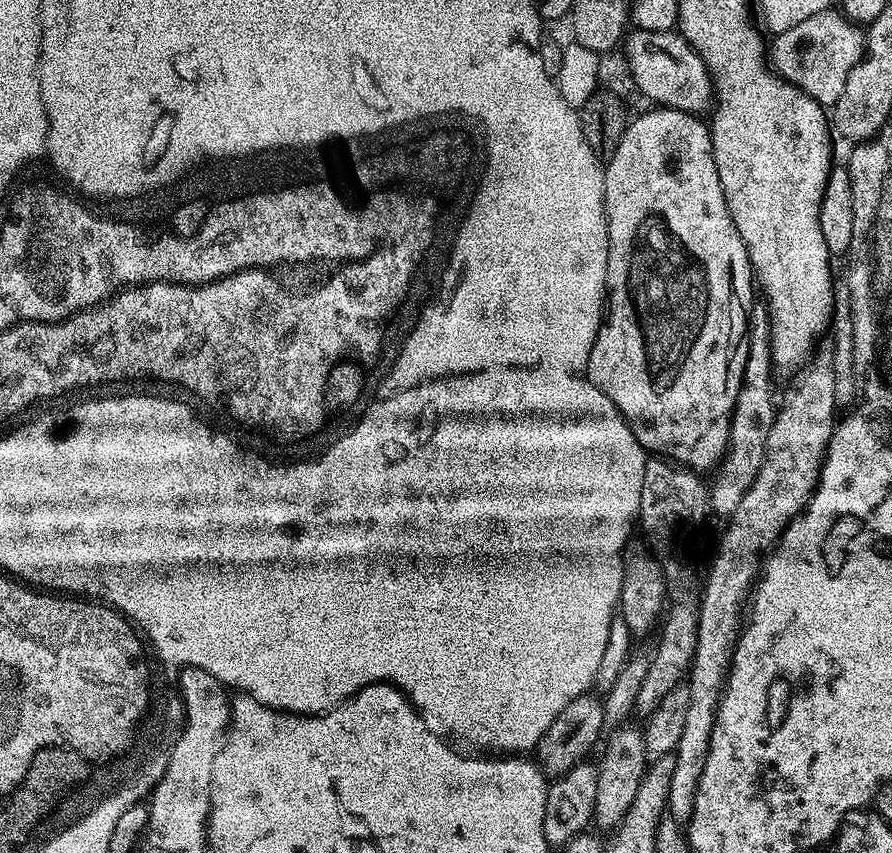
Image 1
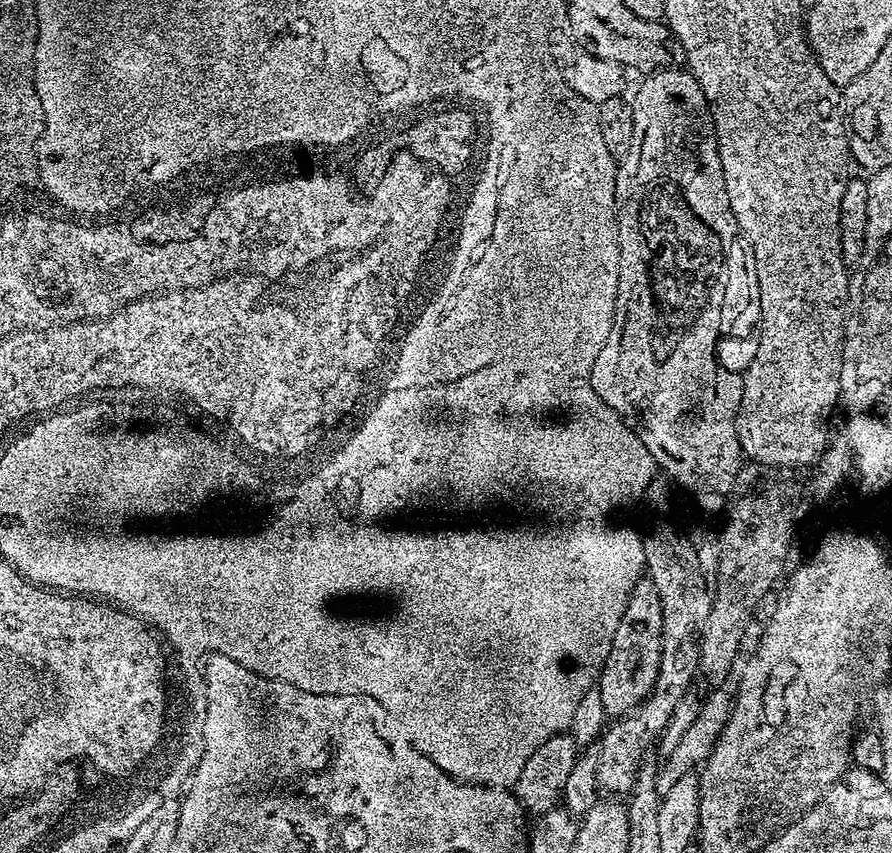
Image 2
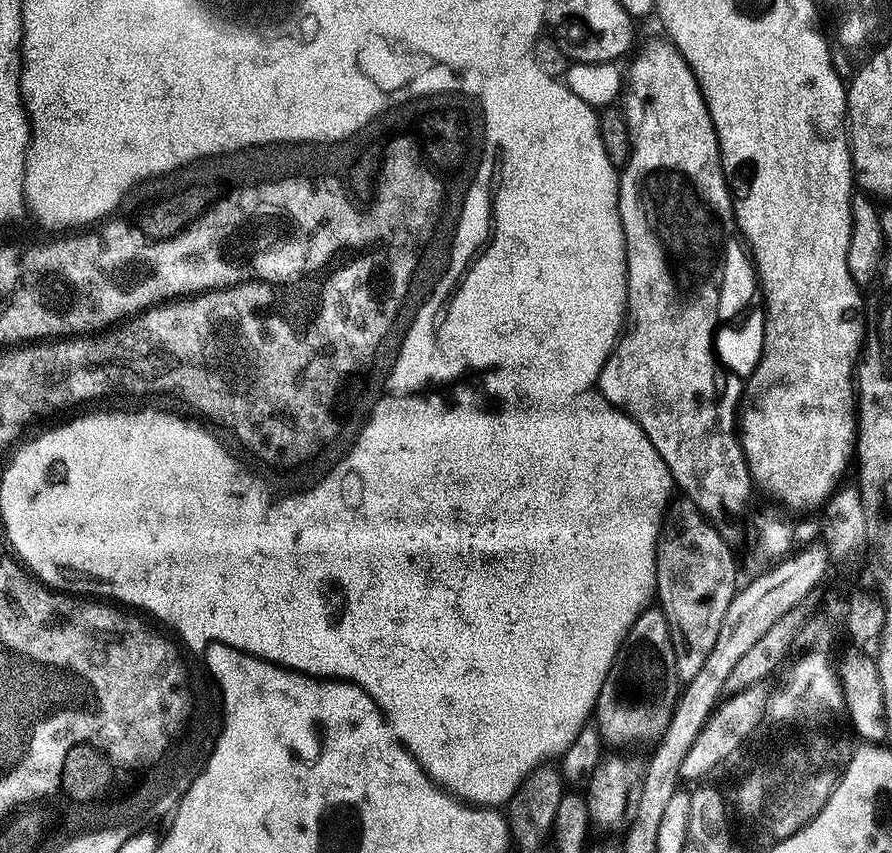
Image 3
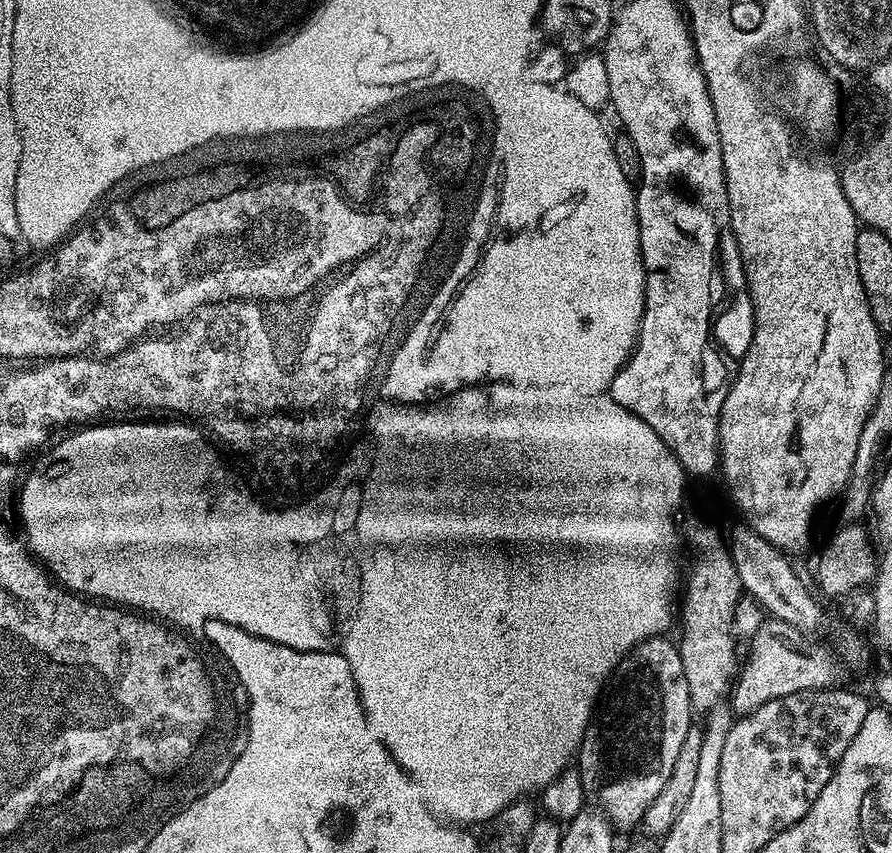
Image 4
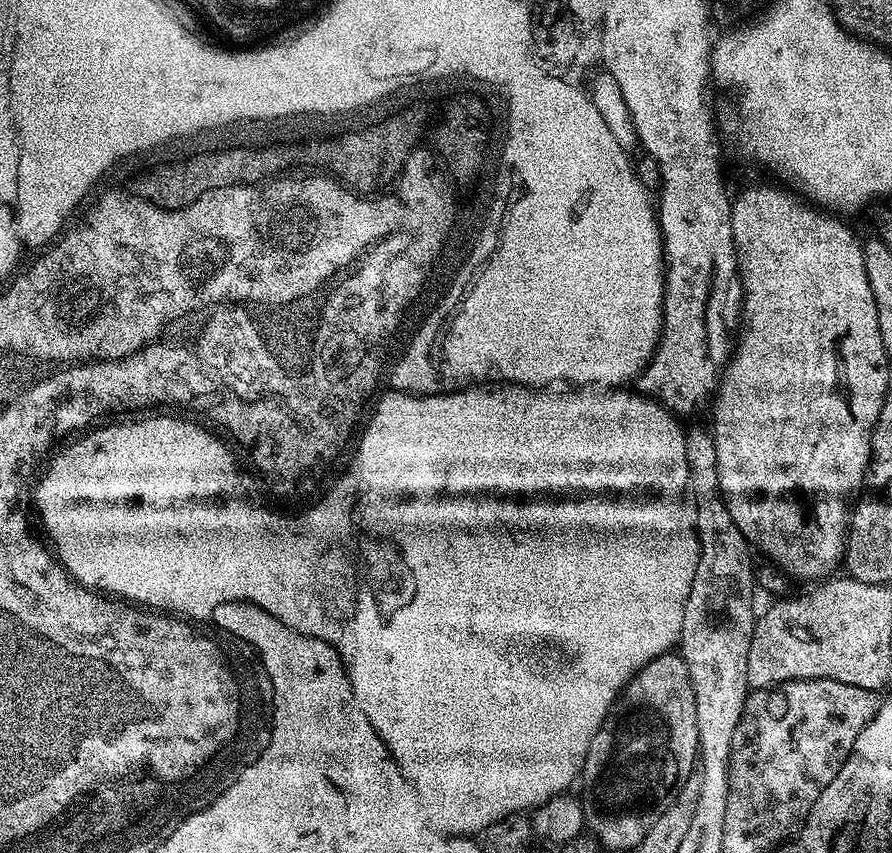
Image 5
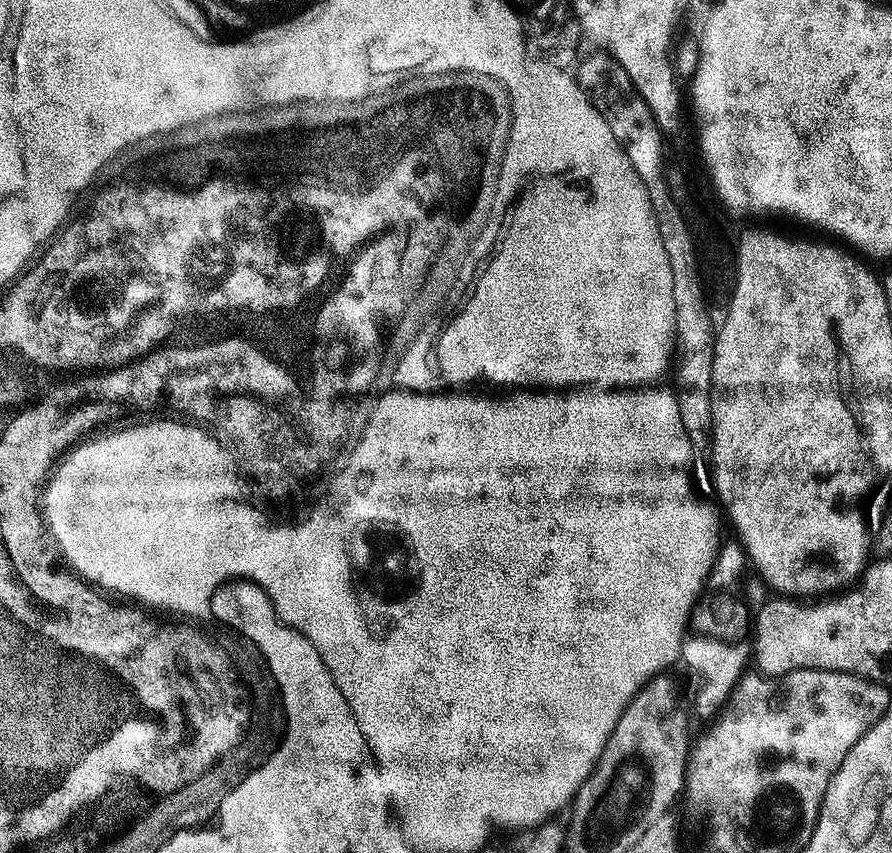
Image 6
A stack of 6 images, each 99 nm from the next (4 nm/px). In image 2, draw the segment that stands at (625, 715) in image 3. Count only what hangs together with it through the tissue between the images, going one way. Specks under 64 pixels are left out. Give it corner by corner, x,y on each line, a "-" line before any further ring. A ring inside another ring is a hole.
641,578
632,587
632,593
628,595
626,610
618,622
618,630
614,630
614,642
610,646
610,654
600,671
598,687
605,701
605,714
608,718
624,716
629,709
627,703
615,704
612,700
632,700
628,702
638,705
649,696
658,678
661,662
662,598
658,598
658,590
652,580
-
627,668
628,680
624,677

